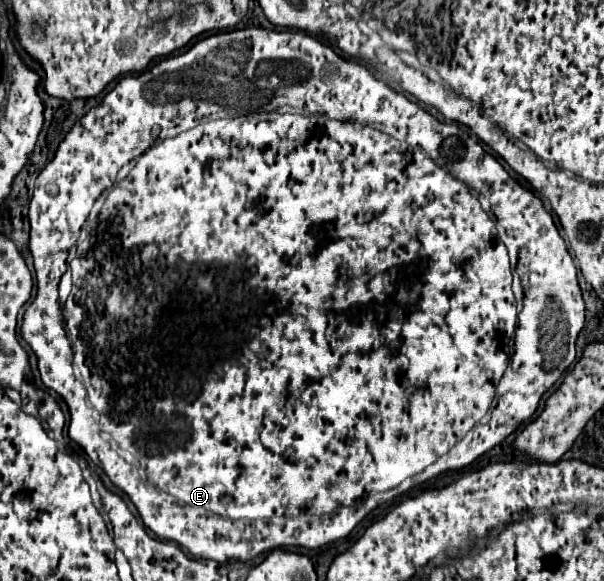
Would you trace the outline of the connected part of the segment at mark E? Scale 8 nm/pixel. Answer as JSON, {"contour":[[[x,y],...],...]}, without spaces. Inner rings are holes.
{"contour":[[[246,28],[246,30],[228,30],[228,32],[218,32],[218,34],[210,34],[210,36],[206,36],[206,38],[202,38],[202,40],[198,40],[198,42],[194,42],[194,44],[192,44],[192,46],[190,46],[190,48],[188,48],[188,50],[186,50],[186,52],[184,52],[184,54],[176,54],[176,56],[168,56],[168,58],[162,58],[162,60],[160,60],[160,62],[156,62],[156,64],[154,64],[154,66],[152,66],[152,68],[150,68],[150,70],[146,70],[146,72],[140,72],[140,74],[136,74],[136,76],[126,76],[126,78],[122,78],[122,80],[120,80],[120,82],[118,82],[118,84],[116,84],[116,88],[114,88],[114,90],[112,90],[112,92],[110,92],[110,94],[106,94],[106,98],[104,98],[104,100],[102,100],[102,102],[100,102],[100,104],[98,104],[98,106],[96,106],[96,108],[92,108],[92,110],[90,110],[90,112],[88,112],[88,114],[86,114],[86,116],[82,116],[82,118],[80,118],[80,120],[78,120],[78,122],[76,122],[76,124],[74,124],[74,126],[72,126],[72,130],[70,130],[70,132],[68,132],[68,134],[66,134],[66,138],[64,138],[64,140],[62,140],[62,142],[60,142],[60,146],[58,146],[58,150],[56,150],[56,156],[54,156],[54,160],[52,160],[52,162],[50,162],[50,164],[48,164],[48,166],[46,166],[46,168],[44,168],[44,170],[42,170],[42,172],[40,172],[40,176],[38,176],[38,180],[36,180],[36,188],[34,188],[34,196],[32,196],[32,200],[30,200],[30,212],[28,212],[28,220],[30,220],[30,226],[32,226],[32,230],[30,230],[30,252],[32,252],[32,258],[34,258],[34,270],[36,270],[36,280],[38,280],[38,290],[36,290],[36,298],[34,298],[34,300],[32,300],[32,304],[30,304],[30,306],[28,306],[28,310],[26,310],[26,314],[24,314],[24,320],[22,320],[22,328],[20,328],[20,330],[22,330],[22,338],[24,338],[24,340],[26,340],[26,342],[28,342],[28,346],[30,346],[30,348],[32,348],[32,350],[34,350],[34,354],[36,354],[36,358],[38,358],[38,370],[40,370],[40,378],[42,378],[42,382],[44,382],[44,386],[48,386],[48,388],[50,388],[50,390],[54,390],[54,392],[56,392],[56,394],[60,394],[60,396],[62,396],[62,398],[64,398],[64,402],[66,402],[66,404],[68,404],[68,408],[70,408],[70,426],[68,426],[68,436],[70,436],[70,438],[72,438],[72,440],[74,440],[74,442],[78,442],[78,444],[80,444],[80,446],[82,446],[82,448],[84,448],[84,452],[86,452],[86,454],[88,454],[88,456],[90,456],[90,460],[92,460],[92,462],[94,462],[94,464],[96,464],[96,466],[100,466],[100,468],[102,468],[102,470],[104,470],[104,472],[106,472],[106,474],[108,474],[108,478],[110,478],[110,480],[112,480],[112,484],[114,484],[114,486],[118,486],[118,488],[120,488],[120,490],[122,490],[122,492],[126,492],[126,494],[128,494],[128,496],[130,496],[130,500],[132,500],[132,504],[134,504],[134,506],[136,506],[136,510],[138,510],[138,514],[140,514],[140,518],[142,518],[142,520],[144,520],[144,524],[146,524],[146,526],[148,526],[148,528],[150,528],[150,530],[152,530],[152,532],[154,532],[154,534],[156,534],[156,536],[158,536],[158,538],[166,538],[166,540],[176,540],[176,542],[178,542],[178,544],[180,544],[180,546],[184,546],[184,548],[188,548],[188,552],[190,552],[190,554],[192,554],[192,556],[200,556],[200,558],[206,558],[206,560],[216,560],[216,562],[228,562],[228,560],[250,560],[250,558],[254,558],[254,556],[258,556],[258,554],[260,554],[260,552],[270,552],[270,550],[276,550],[276,548],[284,548],[284,546],[304,546],[304,548],[318,548],[318,546],[322,546],[322,544],[328,544],[328,542],[334,542],[334,540],[338,540],[338,538],[344,538],[344,536],[348,536],[348,534],[350,534],[350,532],[352,532],[352,530],[354,530],[354,528],[355,528],[355,526],[356,526],[356,524],[358,524],[358,522],[360,522],[360,520],[362,520],[362,518],[364,518],[364,516],[368,516],[368,514],[370,514],[370,512],[372,512],[372,511],[373,511],[373,510],[374,510],[374,509],[375,509],[375,508],[376,508],[376,507],[378,507],[378,506],[379,506],[379,505],[380,505],[380,504],[382,504],[382,503],[384,503],[384,502],[385,502],[385,501],[387,501],[387,500],[392,500],[392,497],[394,497],[394,498],[395,498],[395,497],[396,497],[396,496],[398,496],[398,495],[399,495],[399,494],[404,494],[404,493],[405,493],[405,492],[407,492],[407,491],[409,491],[409,490],[410,490],[410,489],[411,489],[411,488],[413,488],[413,487],[414,487],[414,485],[415,485],[415,486],[417,486],[417,485],[419,485],[419,484],[421,484],[421,483],[423,483],[423,482],[425,482],[425,481],[427,481],[427,480],[429,480],[429,479],[431,479],[431,478],[433,478],[433,477],[437,477],[437,476],[438,476],[438,475],[440,475],[440,474],[441,474],[441,473],[443,473],[443,472],[446,472],[446,471],[448,471],[448,470],[458,470],[458,469],[462,469],[462,468],[464,468],[464,466],[468,466],[468,465],[469,465],[469,464],[471,464],[471,463],[472,463],[472,462],[473,462],[473,461],[474,461],[474,460],[475,460],[475,459],[477,459],[477,458],[478,458],[478,457],[480,457],[480,456],[481,456],[481,455],[483,455],[483,454],[484,454],[484,453],[485,453],[485,452],[487,452],[487,451],[489,451],[489,450],[491,450],[491,449],[492,449],[492,448],[493,448],[493,447],[495,447],[495,446],[496,446],[496,444],[500,444],[500,442],[502,442],[502,440],[504,440],[504,438],[506,438],[506,436],[510,436],[510,434],[512,434],[512,432],[514,432],[514,430],[516,430],[516,428],[518,428],[518,426],[520,426],[520,424],[522,424],[522,422],[526,422],[526,420],[528,420],[528,418],[530,418],[530,416],[532,416],[532,414],[534,414],[534,412],[536,412],[536,408],[538,408],[538,402],[540,402],[540,398],[542,398],[542,396],[544,396],[544,392],[548,392],[548,390],[550,390],[550,388],[552,388],[552,384],[554,384],[554,382],[556,382],[556,380],[558,380],[558,378],[560,378],[560,376],[562,376],[562,372],[564,372],[564,370],[566,370],[566,368],[568,368],[568,366],[570,366],[570,364],[572,364],[572,362],[574,362],[574,360],[576,360],[576,338],[578,338],[578,334],[580,334],[580,330],[582,330],[582,326],[584,326],[584,323],[585,323],[585,302],[584,302],[584,300],[582,300],[582,292],[580,292],[580,286],[578,286],[578,280],[576,280],[576,266],[574,266],[574,262],[572,262],[572,258],[570,258],[570,254],[568,254],[568,248],[566,248],[566,242],[564,242],[564,240],[562,240],[562,236],[560,236],[560,234],[558,234],[558,228],[556,228],[556,224],[554,224],[554,220],[552,220],[552,216],[550,216],[550,214],[548,214],[548,212],[546,212],[546,210],[544,210],[544,206],[542,206],[542,202],[540,202],[540,198],[538,198],[538,196],[534,196],[534,194],[532,194],[532,192],[530,192],[530,190],[526,190],[526,188],[524,188],[524,186],[520,186],[520,184],[518,184],[518,180],[514,180],[514,178],[512,178],[512,176],[510,176],[510,174],[508,174],[508,172],[506,172],[506,170],[504,170],[504,168],[502,168],[502,164],[498,164],[498,162],[496,162],[496,158],[494,158],[494,156],[490,156],[490,154],[488,154],[488,152],[484,152],[484,148],[482,148],[482,146],[480,146],[480,142],[478,142],[478,140],[476,140],[476,138],[472,138],[472,136],[470,136],[470,132],[468,132],[468,130],[466,130],[466,128],[464,128],[464,126],[458,126],[458,124],[444,124],[444,122],[438,122],[438,120],[436,120],[436,118],[434,118],[434,116],[430,116],[430,114],[428,114],[428,112],[424,112],[424,110],[422,110],[422,108],[420,108],[420,106],[418,106],[418,104],[414,104],[414,102],[410,102],[410,100],[408,100],[408,98],[406,98],[406,96],[404,96],[404,94],[398,94],[398,92],[394,92],[394,90],[392,90],[392,88],[390,88],[390,86],[386,86],[386,84],[384,84],[384,82],[380,82],[380,80],[376,80],[376,78],[374,78],[374,76],[372,76],[372,74],[370,74],[370,72],[368,72],[368,70],[366,70],[366,68],[364,68],[364,66],[360,66],[360,64],[354,64],[354,62],[350,62],[350,60],[344,60],[344,58],[342,58],[342,56],[339,56],[339,55],[338,55],[338,54],[336,54],[336,53],[335,53],[335,52],[334,52],[334,50],[332,50],[332,48],[330,48],[330,46],[324,46],[324,44],[322,44],[322,42],[318,42],[318,40],[314,40],[314,38],[312,38],[312,36],[308,36],[308,34],[302,34],[302,32],[276,32],[276,30],[264,30],[264,28]],[[100,197],[103,197],[103,198],[105,198],[105,200],[104,200],[104,202],[102,202],[102,208],[100,208],[100,212],[98,212],[98,216],[94,216],[94,218],[92,218],[92,216],[90,216],[90,218],[88,218],[88,214],[90,214],[90,210],[92,210],[92,204],[94,204],[94,202],[96,202],[96,200],[98,200],[98,198],[100,198]],[[478,200],[479,200],[479,201],[480,201],[480,202],[487,202],[487,206],[486,206],[486,207],[488,207],[488,208],[490,208],[490,212],[491,212],[491,215],[492,215],[492,216],[493,216],[493,218],[494,218],[494,219],[495,219],[495,224],[496,224],[496,226],[494,226],[494,222],[493,222],[493,220],[492,220],[492,219],[491,219],[491,218],[490,218],[490,216],[489,216],[489,215],[488,215],[488,214],[486,214],[486,212],[484,212],[484,210],[482,210],[482,206],[480,206],[480,202],[479,202],[479,201],[478,201]],[[84,218],[88,218],[88,220],[86,220],[86,222],[88,222],[88,228],[86,228],[86,230],[88,230],[88,234],[86,234],[86,240],[84,240],[84,242],[82,242],[82,244],[78,244],[78,248],[76,248],[76,256],[74,256],[74,258],[72,258],[72,260],[70,260],[70,270],[72,270],[72,274],[74,274],[74,286],[72,286],[72,292],[70,292],[70,296],[68,296],[68,302],[66,302],[66,306],[63,306],[63,305],[61,305],[61,303],[60,303],[60,300],[58,300],[58,284],[60,284],[60,278],[62,278],[62,274],[64,274],[64,272],[66,272],[66,270],[64,270],[64,262],[66,262],[66,258],[68,258],[68,250],[70,250],[70,246],[72,246],[72,244],[76,244],[76,234],[78,234],[78,230],[80,230],[80,228],[82,228],[82,224],[84,224]],[[210,312],[216,312],[216,314],[218,314],[218,320],[216,320],[216,322],[212,322],[212,320],[208,320],[208,318],[206,318],[206,316],[208,316],[208,314],[210,314]],[[492,398],[494,398],[494,400],[493,400],[493,401],[496,401],[496,403],[495,403],[495,404],[496,404],[496,406],[495,406],[495,407],[496,407],[496,408],[495,408],[495,407],[494,407],[494,408],[493,408],[493,409],[494,409],[494,410],[493,410],[493,409],[492,409],[492,414],[490,414],[490,420],[488,420],[488,422],[486,422],[486,424],[480,424],[480,426],[474,426],[474,424],[476,424],[476,422],[478,422],[478,420],[480,420],[480,418],[482,418],[482,416],[484,416],[484,414],[486,414],[486,410],[488,410],[488,408],[490,408],[490,404],[492,404]]]}

